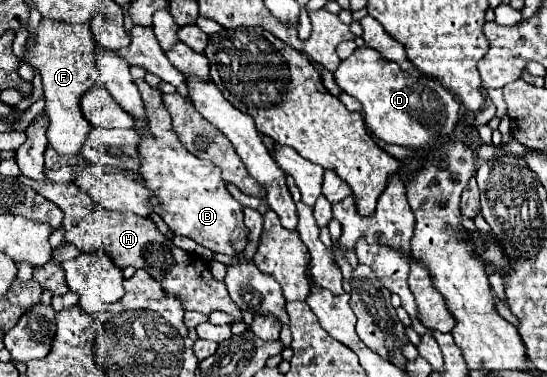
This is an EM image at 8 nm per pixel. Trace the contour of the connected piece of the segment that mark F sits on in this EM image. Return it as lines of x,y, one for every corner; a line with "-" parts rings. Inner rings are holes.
41,19
37,27
35,45
33,49
27,49
23,57
23,61
39,69
43,77
45,115
49,117
47,139
49,139
49,145
59,155
77,157
91,131
91,123
83,117
79,105
81,105
81,97
97,85
99,73
95,63
95,47
97,47
97,41
93,41
91,27

